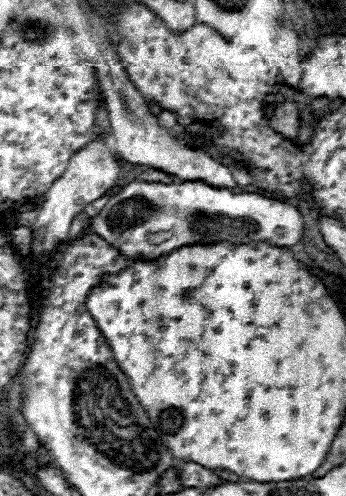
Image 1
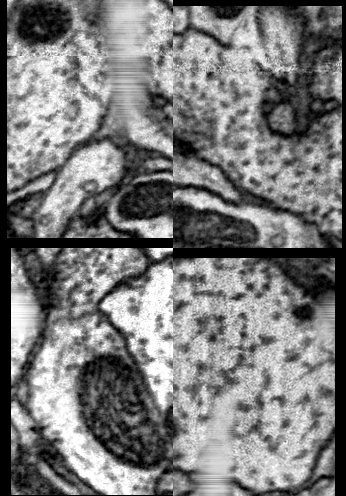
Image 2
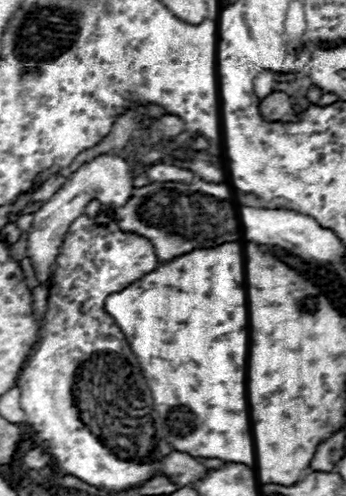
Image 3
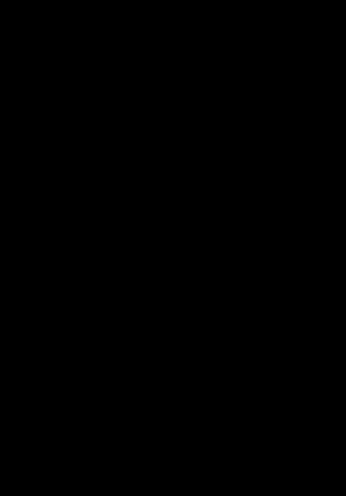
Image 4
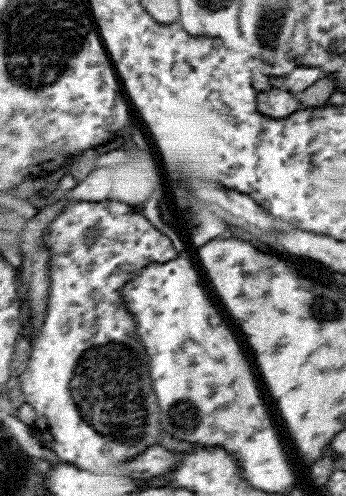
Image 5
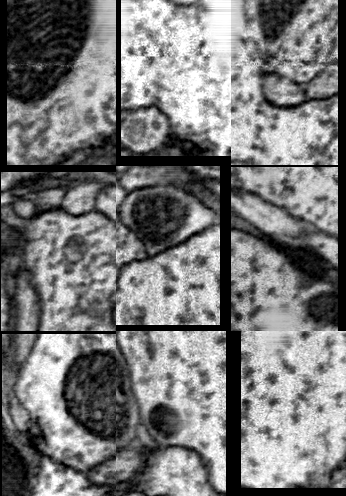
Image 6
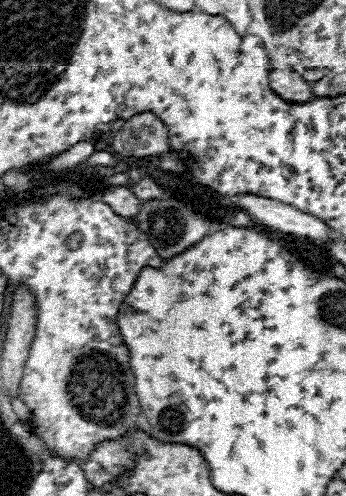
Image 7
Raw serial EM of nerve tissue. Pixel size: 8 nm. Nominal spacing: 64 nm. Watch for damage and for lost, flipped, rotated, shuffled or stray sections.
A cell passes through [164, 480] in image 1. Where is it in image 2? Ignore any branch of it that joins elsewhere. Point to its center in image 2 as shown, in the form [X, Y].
[169, 483]

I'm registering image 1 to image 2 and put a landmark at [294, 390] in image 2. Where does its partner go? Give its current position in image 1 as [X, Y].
[306, 380]

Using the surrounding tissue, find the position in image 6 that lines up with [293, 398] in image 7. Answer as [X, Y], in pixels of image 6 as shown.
[302, 390]

